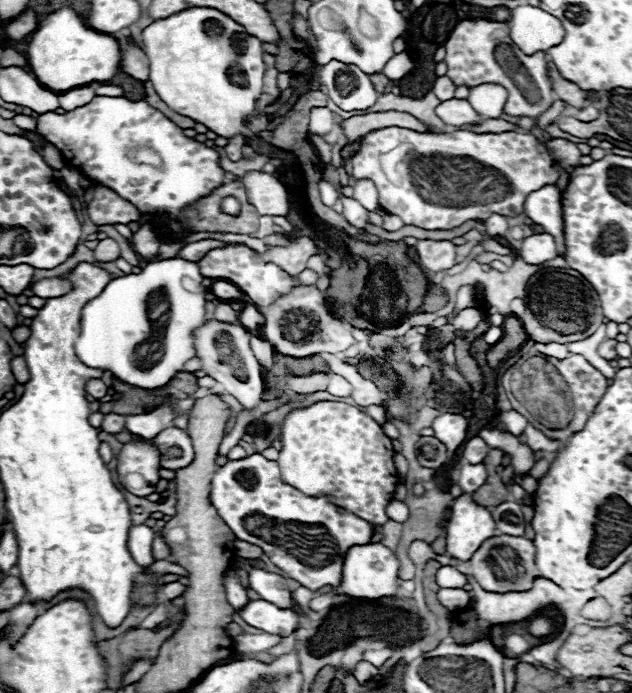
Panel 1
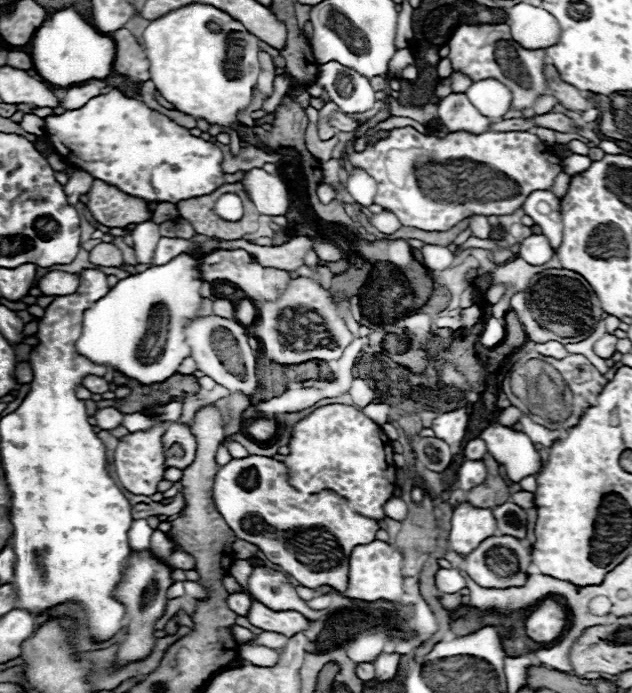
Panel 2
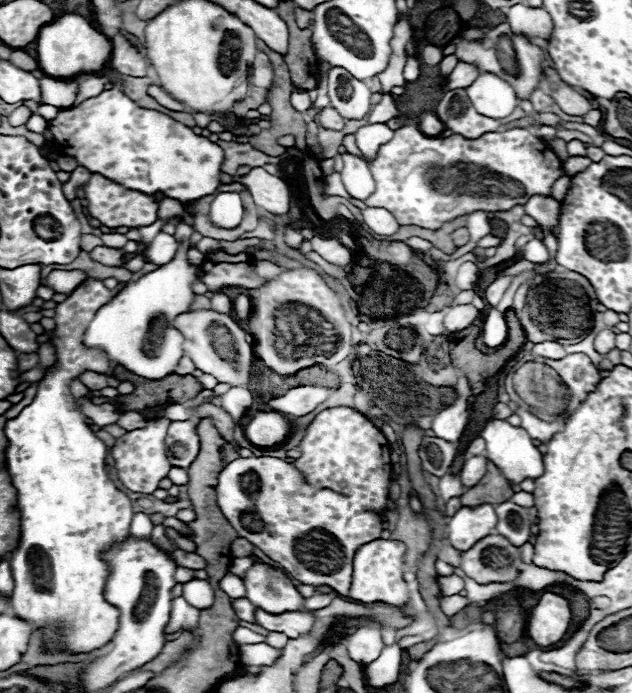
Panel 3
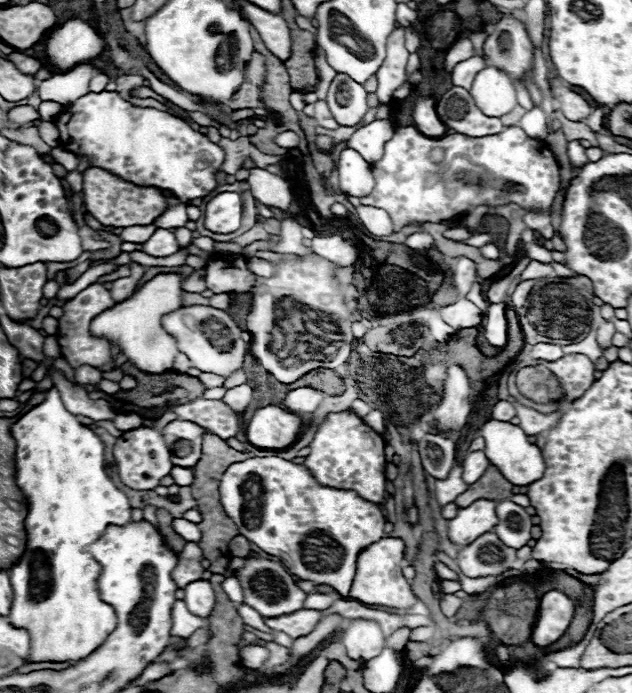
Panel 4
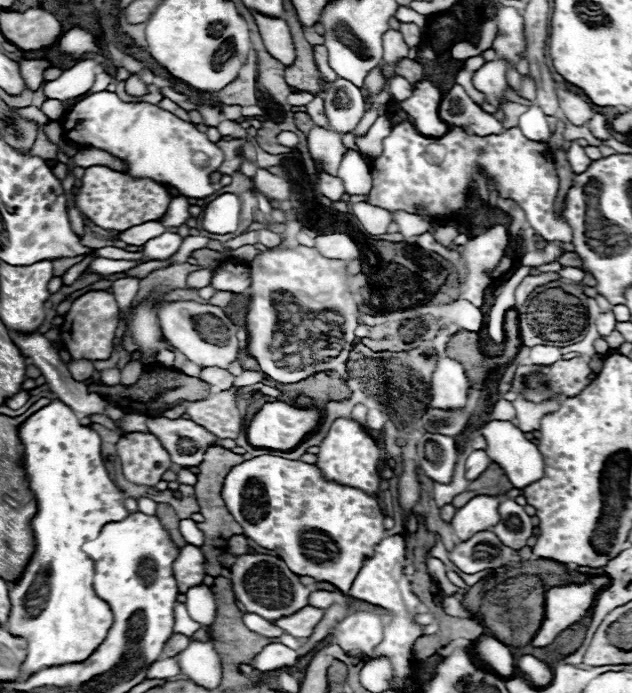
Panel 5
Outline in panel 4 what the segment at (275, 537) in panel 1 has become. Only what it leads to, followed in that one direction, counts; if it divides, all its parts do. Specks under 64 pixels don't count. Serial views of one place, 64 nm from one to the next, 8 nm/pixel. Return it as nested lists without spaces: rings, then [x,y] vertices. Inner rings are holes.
[[[278,456],[248,458],[228,466],[220,480],[220,502],[226,514],[240,528],[240,534],[264,552],[276,556],[290,574],[302,580],[312,580],[314,584],[328,584],[344,598],[348,598],[356,574],[358,554],[368,548],[368,544],[384,538],[386,518],[376,504],[360,498],[352,490],[322,486],[316,482],[312,472],[304,468],[304,464],[296,464]]]

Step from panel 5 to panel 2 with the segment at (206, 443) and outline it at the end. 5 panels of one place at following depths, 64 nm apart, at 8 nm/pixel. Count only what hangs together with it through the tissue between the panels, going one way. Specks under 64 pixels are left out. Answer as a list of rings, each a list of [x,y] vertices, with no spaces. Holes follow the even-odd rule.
[[[172,422],[170,428],[162,436],[164,452],[166,452],[166,466],[176,466],[180,470],[188,468],[196,456],[196,438],[190,432],[188,424]]]

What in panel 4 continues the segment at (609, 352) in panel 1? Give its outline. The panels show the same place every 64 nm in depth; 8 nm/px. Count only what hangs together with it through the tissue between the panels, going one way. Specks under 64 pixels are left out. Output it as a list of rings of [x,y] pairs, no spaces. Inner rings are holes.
[[[604,320],[600,326],[598,326],[598,344],[602,346],[602,348],[608,348],[608,346],[612,346],[612,336],[614,336],[614,324],[612,324],[612,320]]]

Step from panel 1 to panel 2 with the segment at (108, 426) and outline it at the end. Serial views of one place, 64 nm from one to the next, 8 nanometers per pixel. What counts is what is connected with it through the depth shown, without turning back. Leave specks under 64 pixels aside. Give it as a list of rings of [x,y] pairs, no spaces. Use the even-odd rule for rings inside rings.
[[[98,408],[92,416],[96,418],[98,428],[102,428],[102,430],[112,430],[112,428],[116,428],[116,426],[122,424],[122,416],[124,416],[124,414],[118,412],[116,408]]]

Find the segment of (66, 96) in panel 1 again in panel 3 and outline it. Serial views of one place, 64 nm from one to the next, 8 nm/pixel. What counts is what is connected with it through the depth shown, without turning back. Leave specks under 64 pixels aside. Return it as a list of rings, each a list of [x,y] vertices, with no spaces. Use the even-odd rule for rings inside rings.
[[[90,76],[90,78],[86,78],[80,84],[80,92],[78,92],[78,98],[76,98],[74,104],[80,104],[88,96],[98,96],[104,90],[104,84],[106,84],[106,78],[104,76]]]

